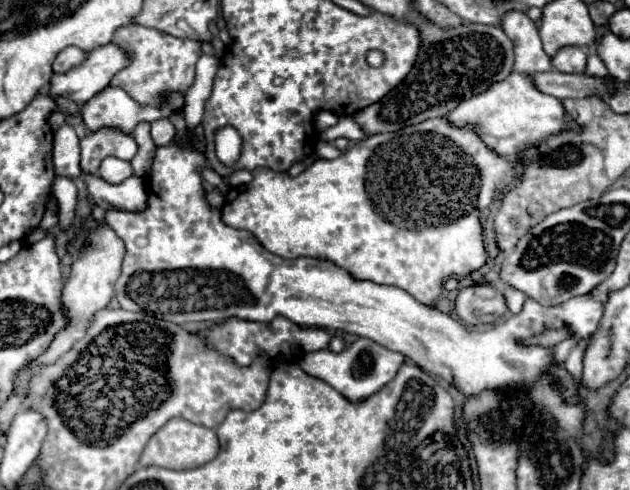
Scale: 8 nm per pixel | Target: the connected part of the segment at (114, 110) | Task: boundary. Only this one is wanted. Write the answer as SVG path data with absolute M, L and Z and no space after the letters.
M107 86L103 92L95 94L95 96L81 108L81 116L83 116L85 124L87 124L87 128L91 128L93 132L97 132L97 130L101 130L101 128L115 128L115 130L119 130L119 132L123 132L123 134L133 134L133 130L135 130L135 126L137 126L139 122L155 122L155 120L159 120L159 118L167 118L167 116L171 116L171 112L175 112L177 108L183 108L183 104L185 104L185 100L183 100L181 94L171 94L171 96L169 96L169 102L163 104L163 106L159 106L159 108L141 106L141 104L135 104L135 100L131 100L121 88L111 88L111 86Z

